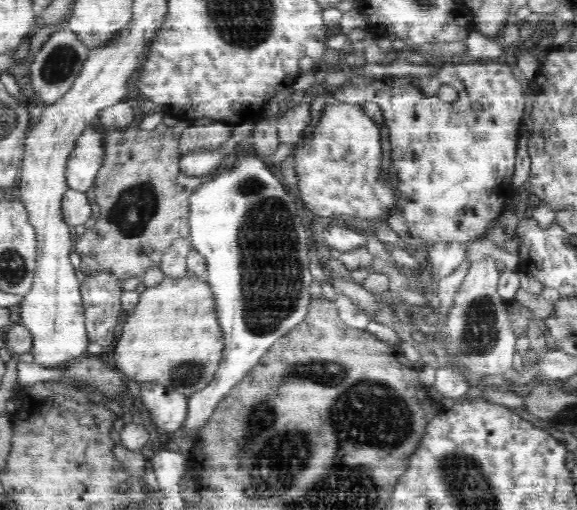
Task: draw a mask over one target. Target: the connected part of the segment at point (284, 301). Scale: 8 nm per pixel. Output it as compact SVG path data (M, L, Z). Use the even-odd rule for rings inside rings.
M250 154L234 160L232 165L228 164L229 168L225 169L224 173L202 184L189 201L191 246L205 258L205 279L212 289L218 324L224 332L224 356L214 380L204 390L188 396L186 420L182 422L180 430L170 434L169 441L174 450L178 447L174 439L190 433L197 436L197 432L212 416L217 404L260 362L262 355L266 354L279 338L294 330L294 327L306 318L311 304L312 295L309 292L314 278L308 267L310 238L300 222L294 202L288 192L285 192L281 178L267 158Z

